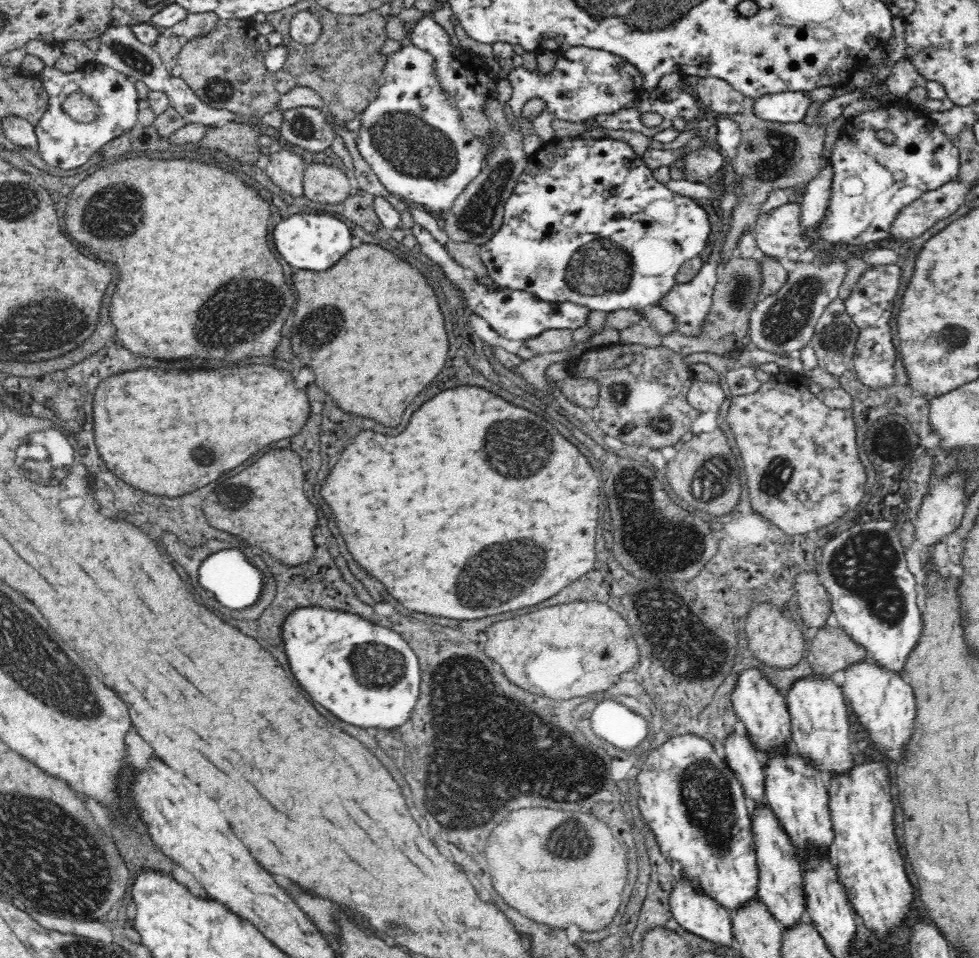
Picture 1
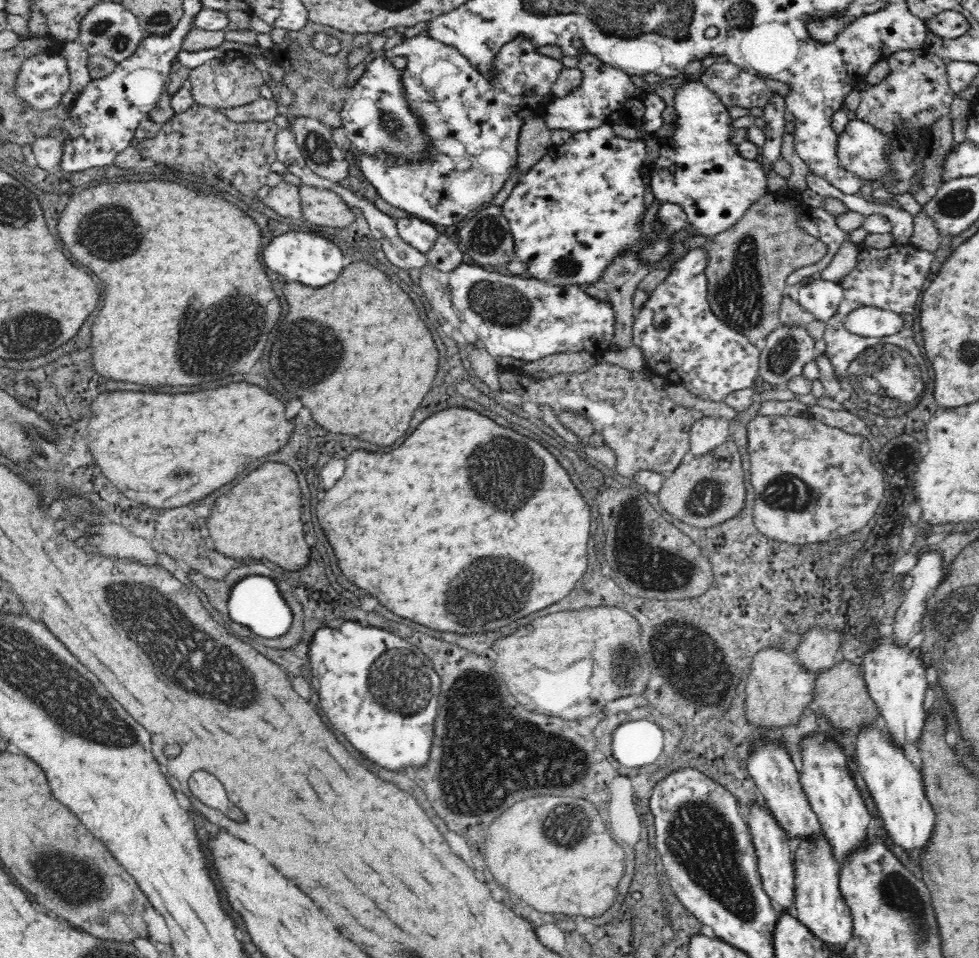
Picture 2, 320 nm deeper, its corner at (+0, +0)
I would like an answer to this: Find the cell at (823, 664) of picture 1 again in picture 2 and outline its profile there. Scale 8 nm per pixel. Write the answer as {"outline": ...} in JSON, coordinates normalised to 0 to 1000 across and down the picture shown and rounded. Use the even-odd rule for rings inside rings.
{"outline":[[[863,688],[849,695],[845,700],[839,701],[832,710],[830,733],[837,737],[840,747],[846,751],[850,759],[860,764],[874,764],[873,768],[885,759],[897,759],[901,751],[895,743],[895,736],[889,730],[886,713],[882,707],[880,698]]]}

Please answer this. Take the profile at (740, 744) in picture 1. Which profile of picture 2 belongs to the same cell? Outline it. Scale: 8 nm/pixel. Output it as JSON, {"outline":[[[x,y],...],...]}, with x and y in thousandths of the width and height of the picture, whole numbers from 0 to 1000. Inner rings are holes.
{"outline":[[[774,838],[771,840],[765,846],[765,866],[769,872],[769,882],[773,891],[780,932],[787,936],[793,951],[810,954],[812,953],[810,939],[813,934],[812,888],[805,877],[805,872],[799,867],[795,857],[788,852],[785,846],[782,842],[778,843]]]}

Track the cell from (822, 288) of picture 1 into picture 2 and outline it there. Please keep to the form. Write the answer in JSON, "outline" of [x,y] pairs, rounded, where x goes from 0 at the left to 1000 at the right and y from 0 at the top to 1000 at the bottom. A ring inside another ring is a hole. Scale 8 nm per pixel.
{"outline":[[[820,341],[791,344],[775,374],[775,390],[782,403],[804,406],[807,397],[820,392],[821,381],[831,377],[831,357]]]}

